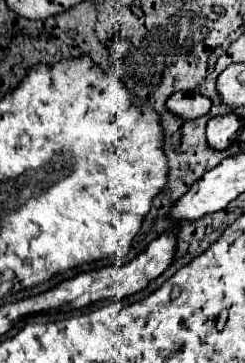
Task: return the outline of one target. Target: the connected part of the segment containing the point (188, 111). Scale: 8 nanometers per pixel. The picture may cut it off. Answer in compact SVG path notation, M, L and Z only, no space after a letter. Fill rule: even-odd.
M174 93L170 99L168 99L168 109L176 115L180 115L182 119L198 119L202 115L206 115L212 107L212 101L208 105L208 97L200 95L200 93Z

